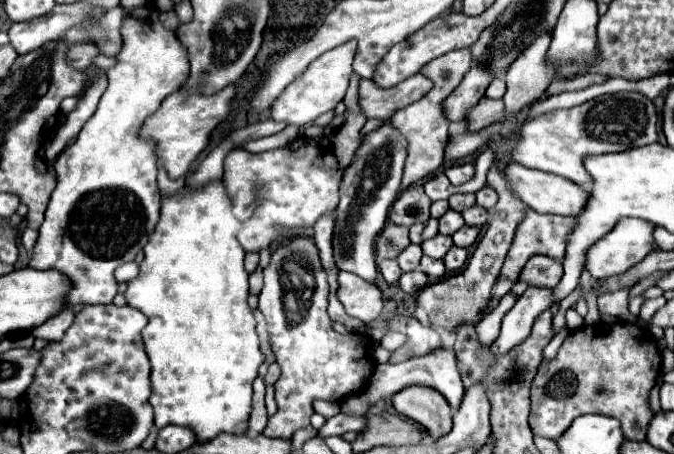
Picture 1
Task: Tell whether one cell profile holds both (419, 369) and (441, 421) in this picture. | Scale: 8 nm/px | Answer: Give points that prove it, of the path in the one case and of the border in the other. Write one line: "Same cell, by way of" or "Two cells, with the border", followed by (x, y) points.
Two cells, with the border (399, 392), (412, 386), (430, 387), (438, 391), (438, 394), (441, 394), (446, 399), (446, 402), (449, 403), (453, 411)

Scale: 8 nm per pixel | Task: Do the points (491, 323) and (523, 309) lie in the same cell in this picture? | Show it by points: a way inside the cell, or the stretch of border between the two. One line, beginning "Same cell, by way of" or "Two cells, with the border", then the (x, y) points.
Two cells, with the border (490, 346), (501, 333), (503, 317), (513, 308), (518, 298)

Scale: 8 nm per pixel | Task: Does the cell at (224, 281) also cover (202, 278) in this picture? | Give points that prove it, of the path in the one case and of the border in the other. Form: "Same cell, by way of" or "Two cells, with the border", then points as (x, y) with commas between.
Same cell, by way of (213, 280)

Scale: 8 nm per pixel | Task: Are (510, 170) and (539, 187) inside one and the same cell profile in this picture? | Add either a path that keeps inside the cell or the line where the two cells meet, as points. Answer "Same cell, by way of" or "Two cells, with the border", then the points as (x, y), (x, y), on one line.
Same cell, by way of (530, 180)

